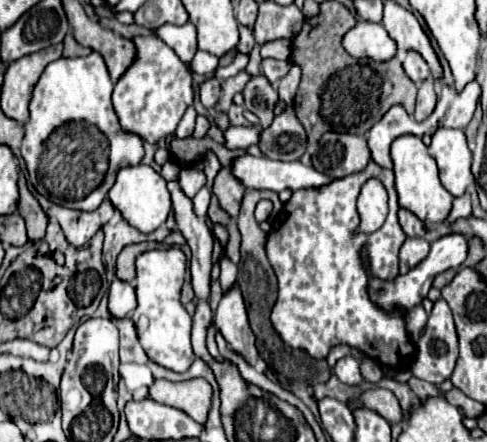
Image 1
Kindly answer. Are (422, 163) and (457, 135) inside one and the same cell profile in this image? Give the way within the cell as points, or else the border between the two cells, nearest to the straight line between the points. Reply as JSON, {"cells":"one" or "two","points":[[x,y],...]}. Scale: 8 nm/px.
{"cells":"two","points":[[428,147],[429,154],[437,163],[441,184],[454,197]]}

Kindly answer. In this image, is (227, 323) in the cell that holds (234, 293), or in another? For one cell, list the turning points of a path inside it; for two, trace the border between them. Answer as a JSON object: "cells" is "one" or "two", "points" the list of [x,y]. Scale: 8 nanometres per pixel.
{"cells":"one","points":[[225,321]]}

